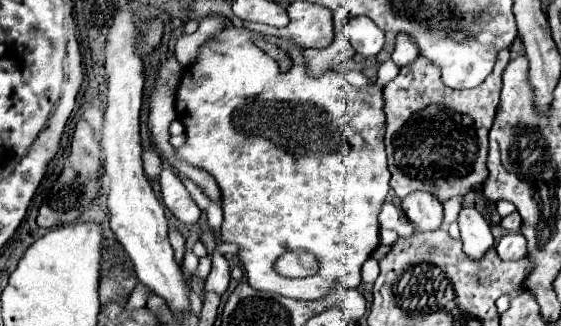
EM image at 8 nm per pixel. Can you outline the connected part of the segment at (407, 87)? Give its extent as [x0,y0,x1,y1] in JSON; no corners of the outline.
[383,48,509,202]

